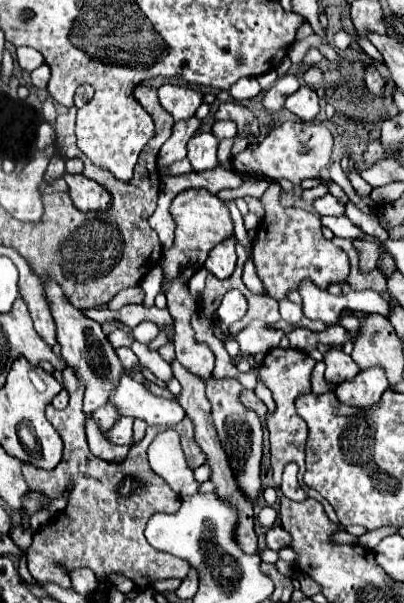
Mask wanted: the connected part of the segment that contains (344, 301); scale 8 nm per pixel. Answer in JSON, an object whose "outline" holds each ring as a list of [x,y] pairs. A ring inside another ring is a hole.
{"outline":[[[304,282],[304,284],[300,284],[300,290],[298,290],[298,292],[300,292],[300,296],[302,296],[302,306],[304,306],[304,316],[306,316],[306,318],[322,320],[322,322],[326,322],[328,326],[334,326],[334,324],[338,322],[338,312],[340,312],[342,308],[358,308],[358,306],[360,306],[358,298],[354,298],[354,296],[370,296],[368,292],[372,292],[372,290],[342,294],[340,298],[334,298],[334,296],[330,296],[326,290],[318,290],[312,282]]]}

